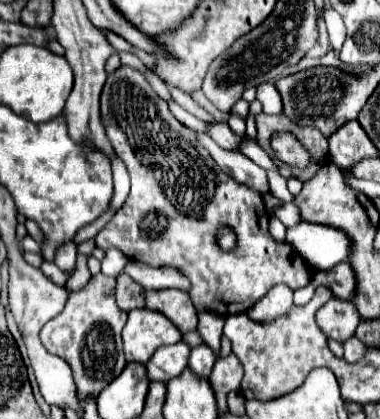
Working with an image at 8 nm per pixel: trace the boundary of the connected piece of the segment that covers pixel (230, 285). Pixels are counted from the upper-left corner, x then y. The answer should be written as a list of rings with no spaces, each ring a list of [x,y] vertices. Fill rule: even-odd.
[[[120,66],[112,74],[108,74],[100,96],[100,114],[116,154],[128,168],[132,188],[124,206],[94,238],[98,248],[118,248],[128,258],[146,262],[150,266],[174,266],[182,270],[192,282],[190,298],[196,310],[210,310],[222,316],[248,312],[260,298],[264,298],[264,294],[272,286],[280,282],[284,282],[292,290],[298,290],[312,280],[312,268],[292,250],[292,246],[286,242],[276,242],[270,236],[268,210],[264,206],[262,194],[224,174],[224,170],[216,166],[216,162],[196,140],[196,136],[172,116],[168,104],[150,88],[148,80],[138,70]],[[218,226],[228,226],[238,234],[238,246],[232,252],[224,252],[218,246]]]

